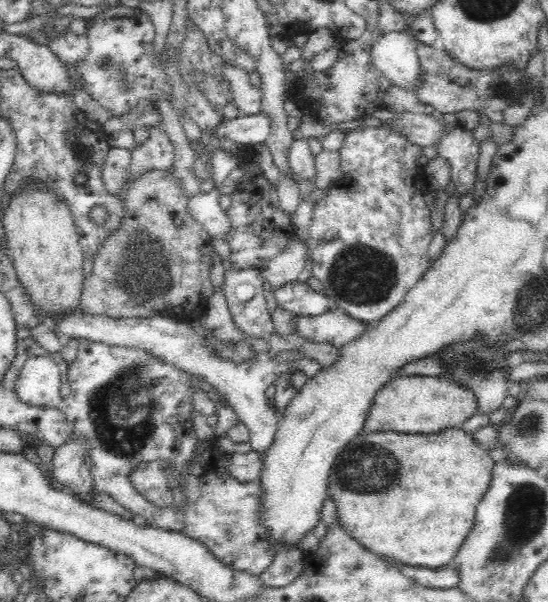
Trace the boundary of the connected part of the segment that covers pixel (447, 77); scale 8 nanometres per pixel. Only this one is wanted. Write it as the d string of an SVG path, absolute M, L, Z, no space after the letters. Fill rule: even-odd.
M417 43L417 53L422 69L422 86L415 94L422 106L432 105L441 113L458 113L472 110L486 115L492 123L504 123L504 111L507 107L520 104L522 98L531 91L524 81L524 73L520 73L513 64L504 64L494 69L475 70L458 62L439 44L427 45Z

